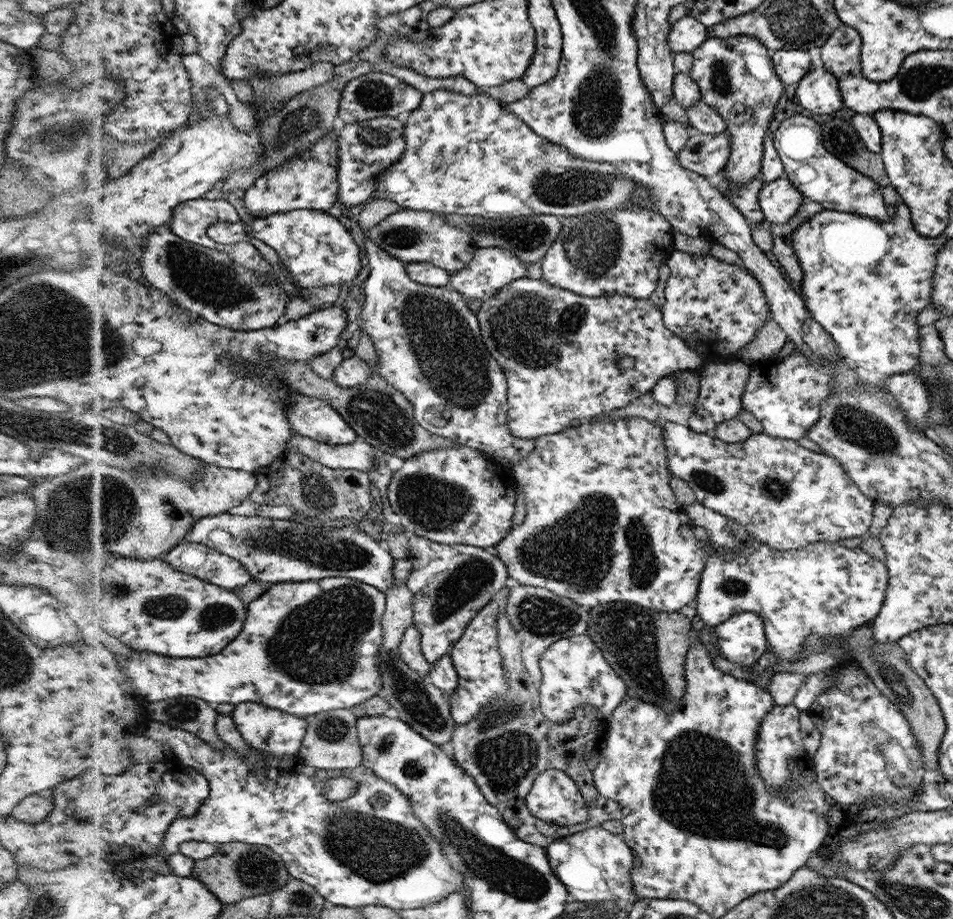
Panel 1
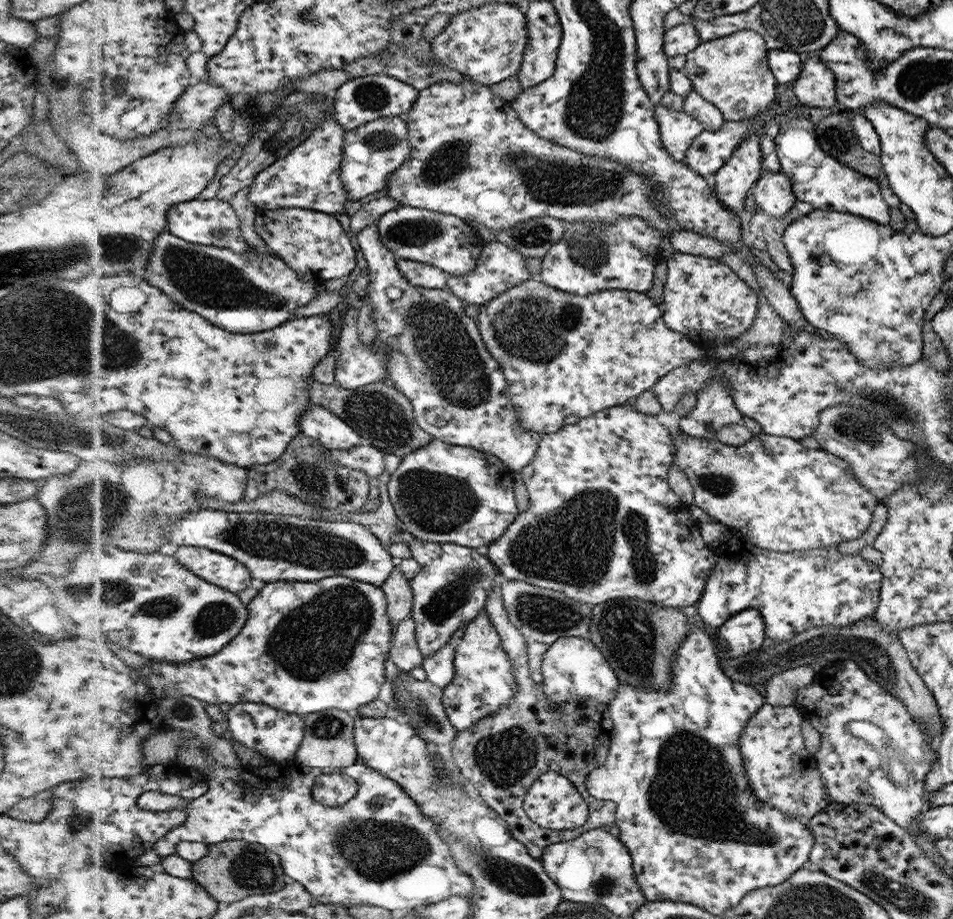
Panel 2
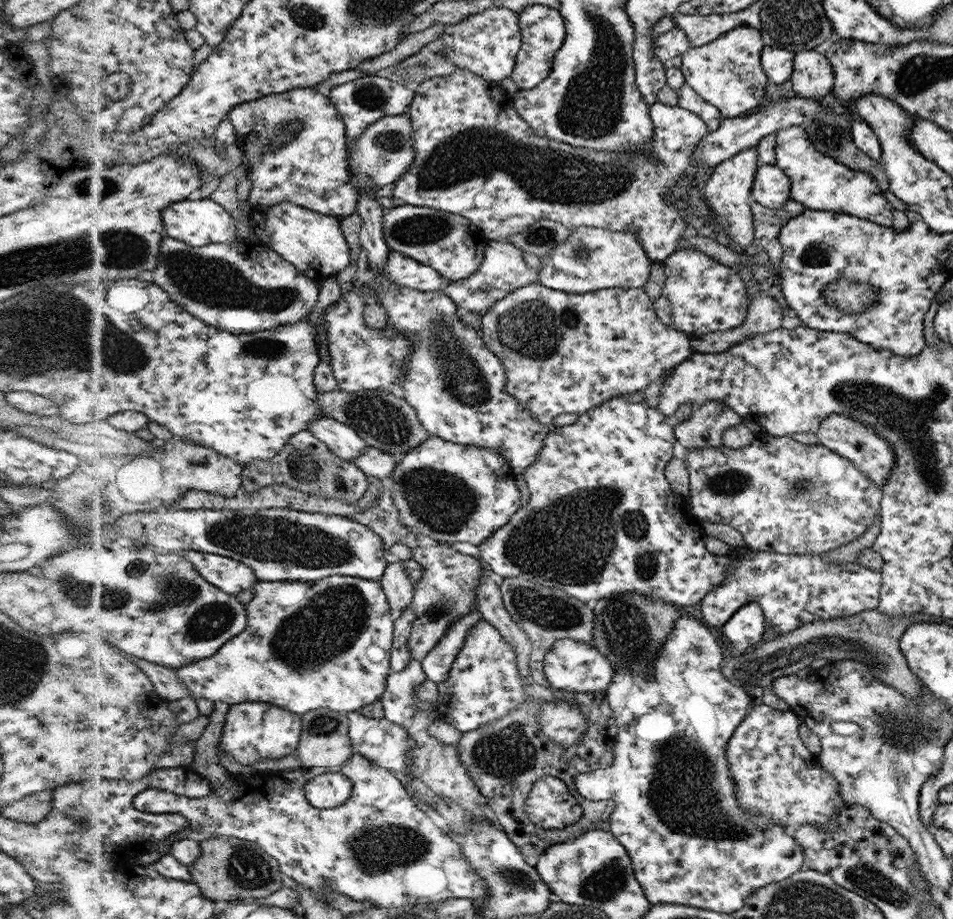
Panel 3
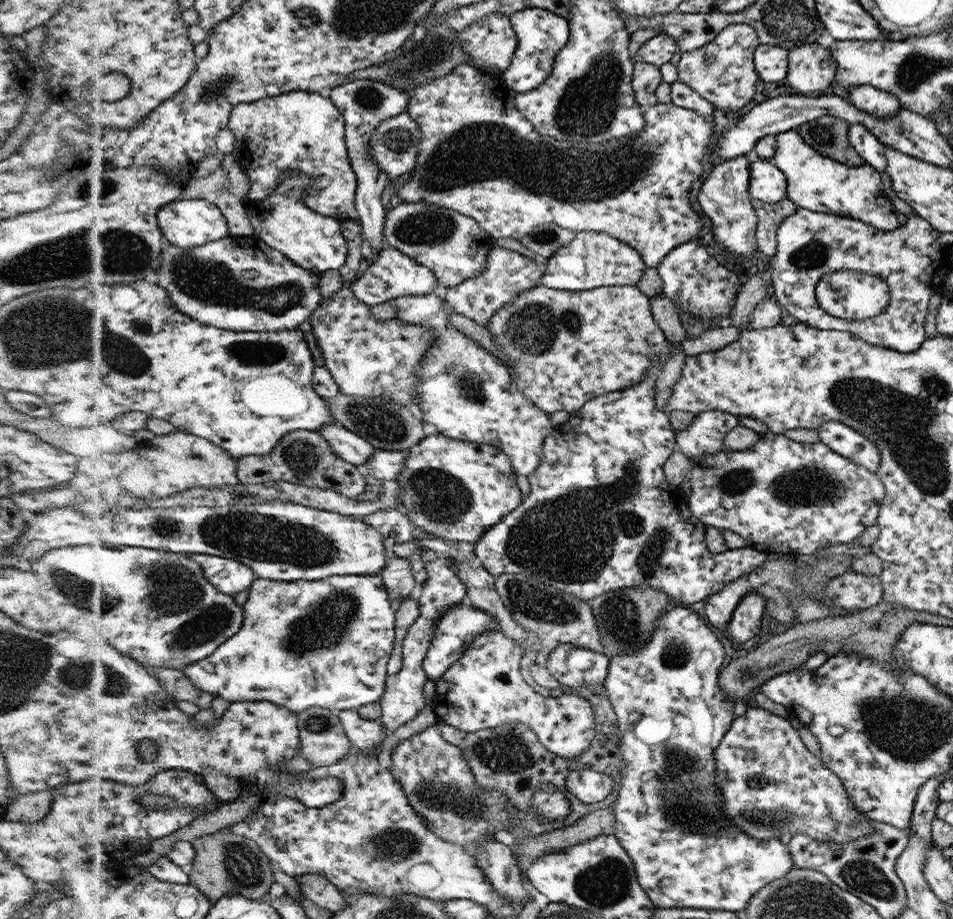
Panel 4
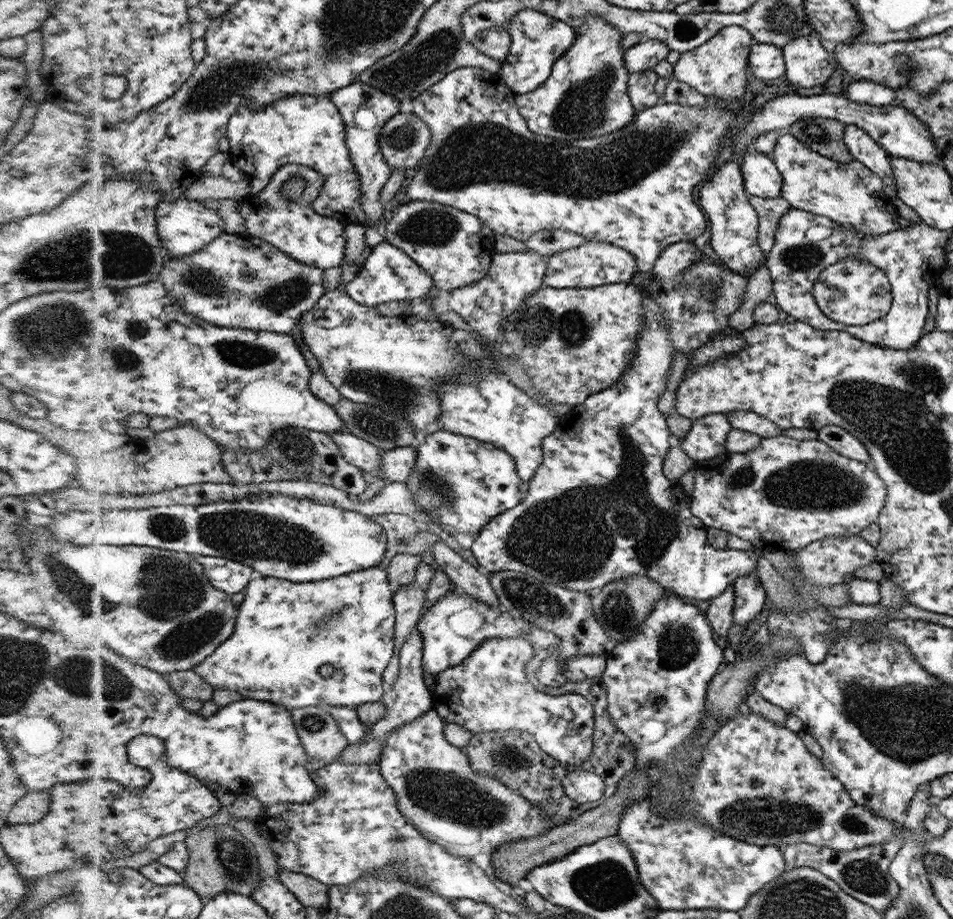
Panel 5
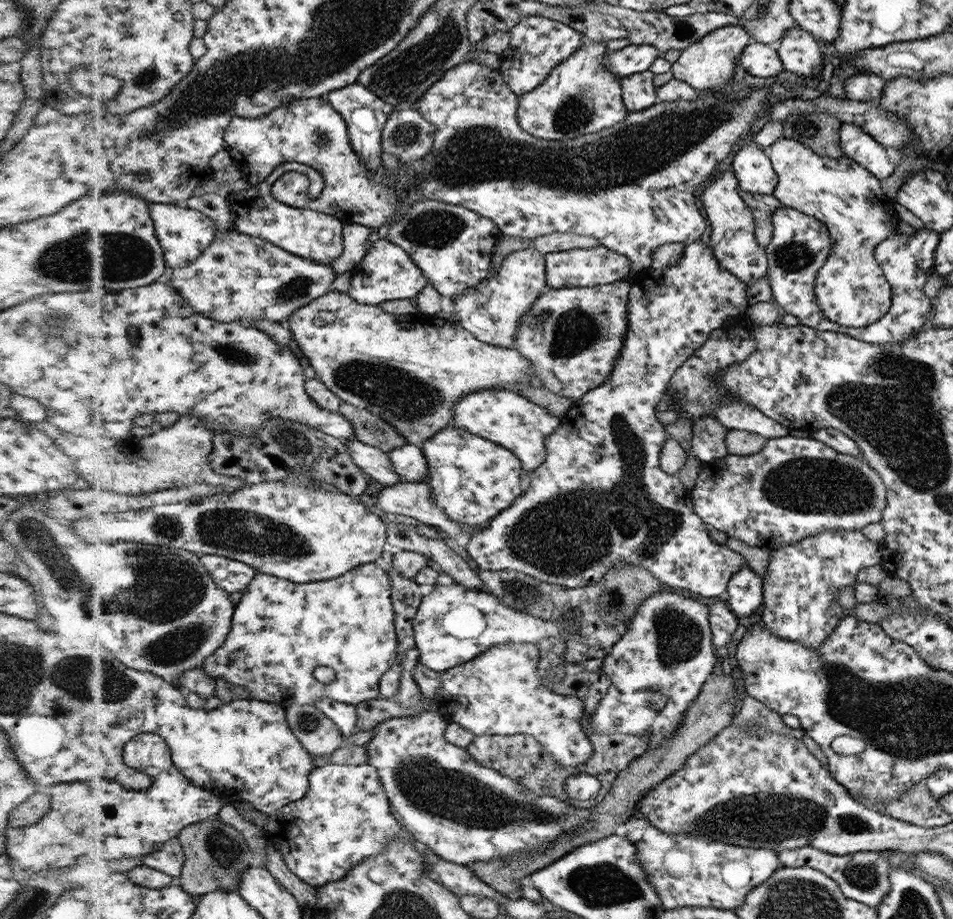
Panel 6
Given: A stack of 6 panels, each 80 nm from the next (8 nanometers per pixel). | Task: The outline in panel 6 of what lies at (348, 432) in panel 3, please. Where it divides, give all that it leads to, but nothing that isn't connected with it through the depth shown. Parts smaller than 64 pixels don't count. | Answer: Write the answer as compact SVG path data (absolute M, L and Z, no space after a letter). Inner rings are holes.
M356 438L346 441L345 444L352 461L376 482L385 487L401 482L401 476L396 472L395 466L392 466L388 453L381 452L378 448L364 444Z

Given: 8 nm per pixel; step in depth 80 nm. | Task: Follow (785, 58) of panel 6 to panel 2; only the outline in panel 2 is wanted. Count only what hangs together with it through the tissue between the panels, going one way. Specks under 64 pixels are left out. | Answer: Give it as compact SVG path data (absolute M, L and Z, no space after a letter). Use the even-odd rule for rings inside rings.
M819 57L806 58L799 79L794 84L794 94L807 108L831 108L837 100L836 80L833 72Z

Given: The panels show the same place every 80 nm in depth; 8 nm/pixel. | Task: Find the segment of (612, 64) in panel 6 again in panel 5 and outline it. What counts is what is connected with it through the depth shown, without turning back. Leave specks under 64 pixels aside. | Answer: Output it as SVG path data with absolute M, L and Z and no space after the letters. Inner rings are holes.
M642 40L625 50L624 61L630 72L648 71L666 59L670 50L663 40Z

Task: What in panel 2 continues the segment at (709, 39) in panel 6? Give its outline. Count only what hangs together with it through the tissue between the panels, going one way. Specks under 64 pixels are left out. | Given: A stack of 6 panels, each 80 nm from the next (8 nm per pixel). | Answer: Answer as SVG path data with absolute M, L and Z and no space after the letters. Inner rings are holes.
M752 29L700 43L686 54L683 70L692 81L692 87L701 97L711 101L727 121L747 120L760 116L774 100L776 76L767 59L768 48L760 33Z

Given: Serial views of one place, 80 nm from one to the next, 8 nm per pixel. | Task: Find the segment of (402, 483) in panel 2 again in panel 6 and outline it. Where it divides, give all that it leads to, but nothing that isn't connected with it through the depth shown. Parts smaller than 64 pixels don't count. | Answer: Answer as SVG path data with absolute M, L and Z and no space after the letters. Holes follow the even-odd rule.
M448 426L420 447L429 468L424 483L434 490L434 501L455 523L485 526L522 495L520 460L496 442Z

